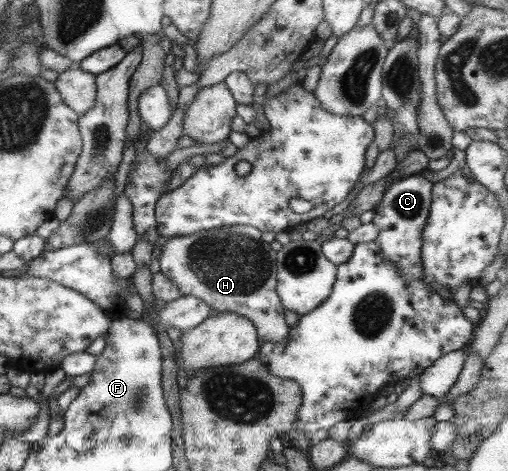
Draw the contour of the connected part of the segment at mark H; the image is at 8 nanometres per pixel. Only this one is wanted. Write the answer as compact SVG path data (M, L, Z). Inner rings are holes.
M225 226L222 228L211 229L211 230L201 230L197 231L194 234L189 234L186 236L175 236L171 238L166 238L163 240L163 246L160 249L160 256L158 258L159 263L159 273L165 275L169 281L173 282L181 295L188 296L192 295L193 297L205 302L211 310L218 312L233 312L247 318L253 326L255 326L255 333L257 334L257 339L259 341L271 341L271 343L285 343L287 339L287 333L289 333L289 326L284 322L284 309L283 305L276 294L276 251L269 248L269 242L263 242L260 239L261 232L255 230L253 227L249 226Z

